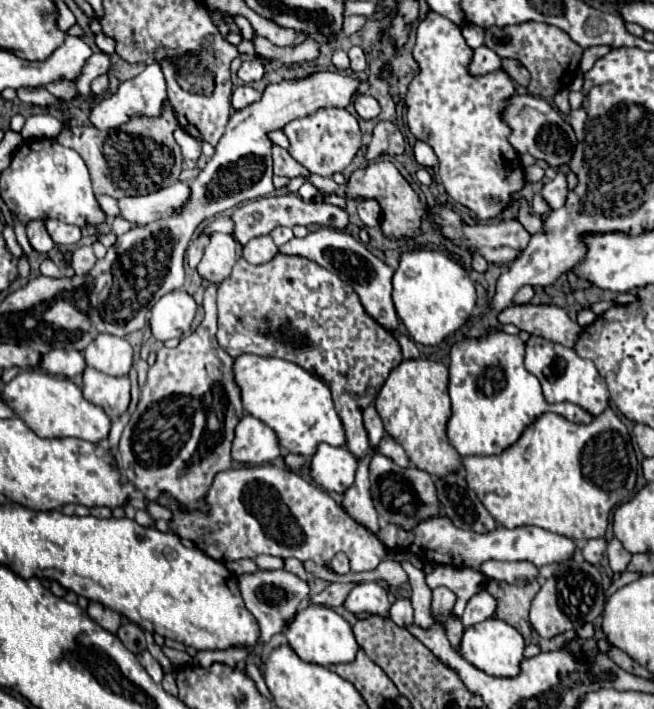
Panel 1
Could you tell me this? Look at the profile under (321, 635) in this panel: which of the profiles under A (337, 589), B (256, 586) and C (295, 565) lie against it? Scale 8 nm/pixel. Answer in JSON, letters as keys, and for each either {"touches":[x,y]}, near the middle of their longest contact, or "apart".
{"A":{"touches":[320,605]},"B":{"touches":[292,618]},"C":"apart"}

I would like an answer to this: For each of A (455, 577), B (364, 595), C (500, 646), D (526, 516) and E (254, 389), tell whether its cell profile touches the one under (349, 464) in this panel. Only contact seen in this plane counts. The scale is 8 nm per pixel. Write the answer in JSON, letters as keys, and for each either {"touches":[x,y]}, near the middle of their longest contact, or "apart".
{"A":"apart","B":"apart","C":"apart","D":"apart","E":{"touches":[325,443]}}

